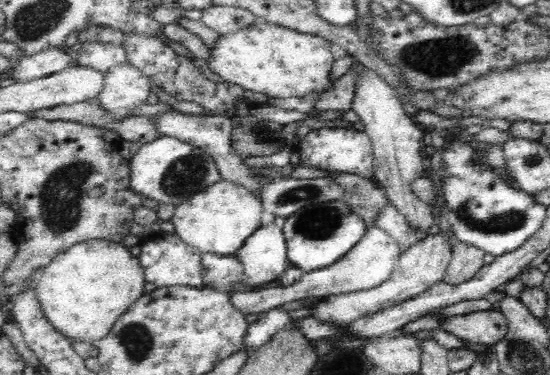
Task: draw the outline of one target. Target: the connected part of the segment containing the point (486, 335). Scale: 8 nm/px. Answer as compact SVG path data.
M478 310L446 317L440 324L443 331L476 344L496 345L507 333L508 321L500 310Z

